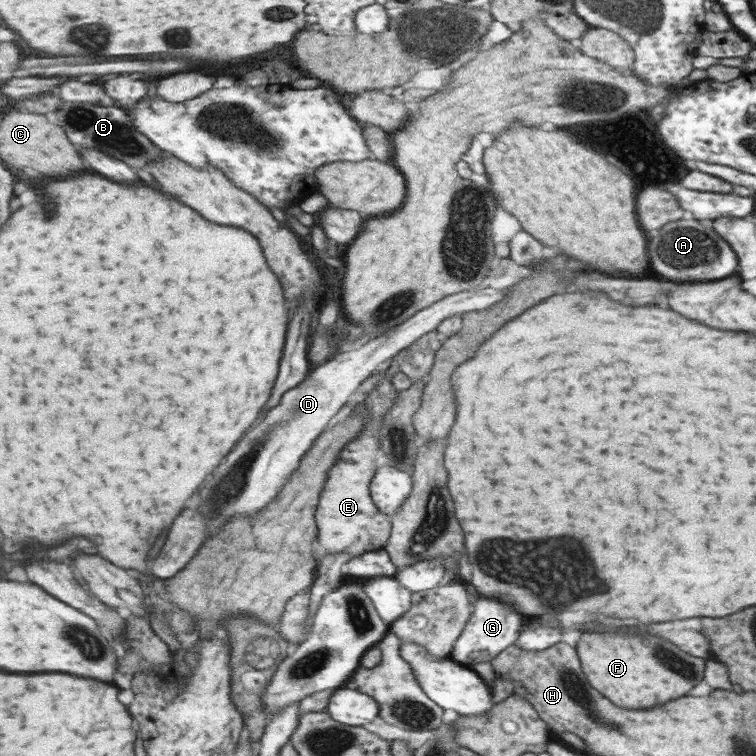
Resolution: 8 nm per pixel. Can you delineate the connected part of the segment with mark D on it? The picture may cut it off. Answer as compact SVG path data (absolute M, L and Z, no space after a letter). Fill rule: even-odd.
M487 288L468 289L452 294L422 308L355 350L334 350L325 362L310 369L304 380L283 393L283 402L271 409L267 413L267 418L263 418L257 426L253 426L247 432L247 438L243 438L243 442L239 442L239 446L227 456L227 462L219 466L219 470L215 470L215 478L211 480L211 486L207 486L207 496L199 504L194 504L199 510L203 510L201 514L205 518L209 514L206 542L231 518L253 516L277 498L287 478L297 468L297 464L301 464L299 460L309 452L311 442L317 438L317 434L321 434L325 424L335 416L335 412L347 402L347 398L353 394L359 382L363 382L377 364L405 349L421 335L435 331L441 320L449 316L461 317L463 312L489 308L497 300L501 300L502 296L505 296L505 290L493 292Z

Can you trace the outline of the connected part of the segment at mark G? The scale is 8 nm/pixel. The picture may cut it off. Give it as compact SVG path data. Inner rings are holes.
M476 597L472 602L473 608L462 634L459 634L459 638L451 647L451 652L447 655L455 663L471 666L481 662L490 662L499 653L505 652L507 646L513 645L513 642L518 640L518 636L527 622L525 616L519 615L517 611L513 610L513 607L505 606L498 600Z

